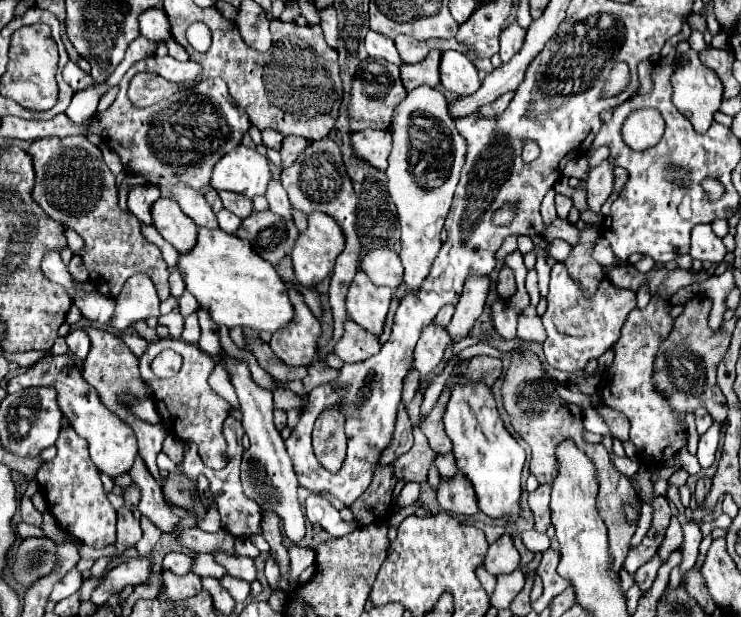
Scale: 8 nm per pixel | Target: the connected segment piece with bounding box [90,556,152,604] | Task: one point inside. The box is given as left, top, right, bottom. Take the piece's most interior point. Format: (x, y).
(138, 570)

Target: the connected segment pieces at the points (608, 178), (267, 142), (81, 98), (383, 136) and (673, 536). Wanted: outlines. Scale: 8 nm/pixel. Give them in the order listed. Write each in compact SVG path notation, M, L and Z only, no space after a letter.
M604 160L598 168L594 168L588 174L586 180L586 192L588 192L588 210L590 212L600 212L602 204L606 202L606 198L612 192L612 184L614 184L614 176L612 176L612 164L608 164L608 160Z
M262 130L262 142L264 142L264 146L266 148L274 148L274 150L280 150L280 144L282 144L282 140L284 140L284 136L280 134L280 132L276 132L276 130Z
M102 84L98 88L86 88L76 92L70 102L70 106L66 108L66 116L72 118L72 122L86 122L96 114L96 106L100 100L100 94L106 92L110 84Z
M360 130L350 136L352 152L356 158L374 166L376 170L386 170L386 160L392 150L392 134L382 130Z
M672 516L670 524L666 530L666 540L662 542L662 548L658 550L660 560L662 560L662 562L666 562L666 560L668 560L668 556L670 556L670 552L674 552L676 548L680 548L680 544L682 544L683 540L684 534L680 523L675 516Z

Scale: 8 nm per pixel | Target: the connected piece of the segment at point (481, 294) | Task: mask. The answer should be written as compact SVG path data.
M470 274L464 282L464 292L460 296L460 302L456 304L456 314L448 326L448 332L452 338L456 336L468 336L474 322L482 314L486 306L486 296L490 292L490 278Z

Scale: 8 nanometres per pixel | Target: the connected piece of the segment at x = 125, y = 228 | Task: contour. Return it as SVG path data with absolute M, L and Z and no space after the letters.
M66 136L66 138L42 138L40 140L40 186L34 186L32 192L34 200L40 204L40 208L56 222L76 230L82 240L84 240L84 250L80 252L80 258L88 270L90 282L94 288L108 298L116 298L118 292L122 290L124 282L134 276L134 274L148 274L156 286L158 298L166 300L170 296L168 288L168 264L164 262L158 246L150 244L142 232L138 220L130 216L128 212L122 212L118 208L118 190L116 190L116 180L114 174L108 170L102 152L98 146L88 142L84 136Z

